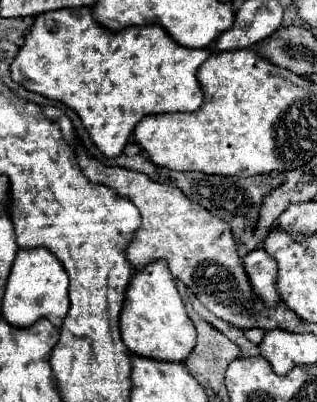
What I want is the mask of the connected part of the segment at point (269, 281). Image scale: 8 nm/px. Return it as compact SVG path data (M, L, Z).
M254 249L244 257L244 269L248 275L248 281L252 285L254 295L266 305L276 307L280 297L276 293L276 261L264 251Z

